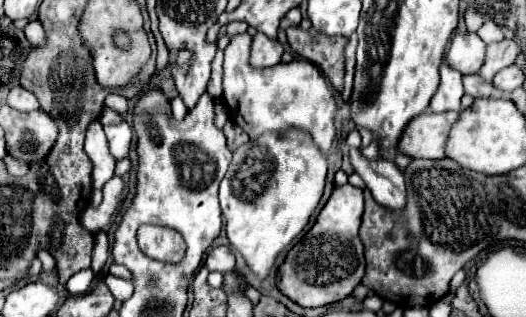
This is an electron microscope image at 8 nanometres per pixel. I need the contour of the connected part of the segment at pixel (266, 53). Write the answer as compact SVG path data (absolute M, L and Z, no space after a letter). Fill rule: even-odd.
M255 34L253 36L253 44L251 44L251 56L249 62L255 68L267 68L267 66L275 66L281 62L281 54L283 54L283 46L277 40L267 38L265 34Z

